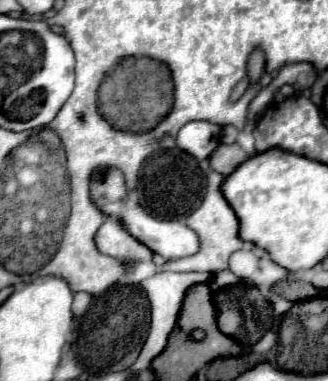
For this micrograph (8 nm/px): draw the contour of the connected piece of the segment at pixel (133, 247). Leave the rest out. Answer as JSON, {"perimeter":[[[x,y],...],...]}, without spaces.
{"perimeter":[[[106,219],[96,233],[96,245],[104,255],[116,259],[134,259],[134,263],[152,261],[154,253],[134,239],[118,219]]]}

